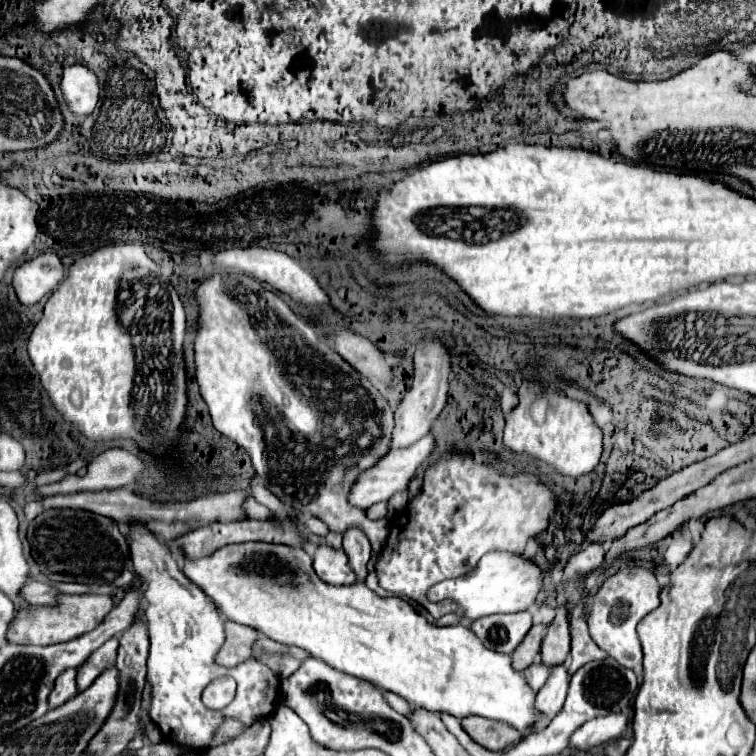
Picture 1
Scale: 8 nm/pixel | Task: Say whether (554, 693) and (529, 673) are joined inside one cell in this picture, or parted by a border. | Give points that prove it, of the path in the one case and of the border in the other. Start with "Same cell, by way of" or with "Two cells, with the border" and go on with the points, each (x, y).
Two cells, with the border (537, 691), (540, 690), (542, 686), (544, 686), (546, 680), (550, 677), (551, 669)

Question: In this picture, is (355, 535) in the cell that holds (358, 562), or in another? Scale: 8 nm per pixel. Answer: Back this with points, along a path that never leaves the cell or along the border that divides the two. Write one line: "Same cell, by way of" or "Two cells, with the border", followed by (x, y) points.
Same cell, by way of (351, 539)

